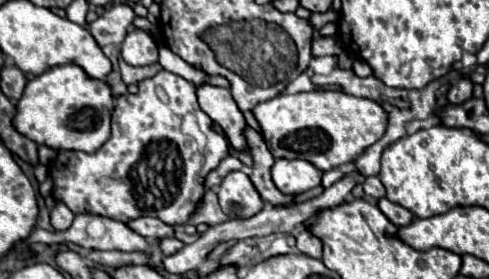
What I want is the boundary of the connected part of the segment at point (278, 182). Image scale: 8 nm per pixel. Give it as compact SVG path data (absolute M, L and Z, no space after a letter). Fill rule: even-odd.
M275 160L273 168L271 168L271 176L273 176L275 186L283 194L295 196L299 192L305 192L305 190L319 186L323 172L317 170L315 166L311 166L311 162Z

